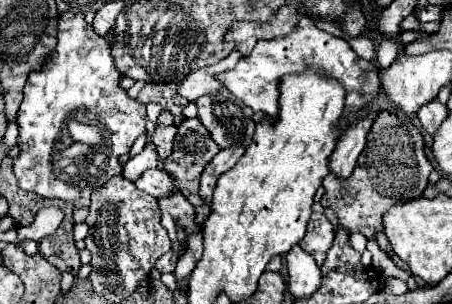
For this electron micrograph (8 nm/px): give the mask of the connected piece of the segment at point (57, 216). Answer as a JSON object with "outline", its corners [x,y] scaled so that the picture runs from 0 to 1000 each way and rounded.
{"outline":[[[100,681],[100,688],[91,688],[77,707],[77,720],[73,720],[69,740],[42,753],[42,780],[51,793],[60,793],[60,786],[86,793],[86,786],[95,786],[104,773],[117,773],[126,760],[126,747],[135,740],[135,727],[139,727],[139,694],[135,688],[126,688],[126,681]]]}

